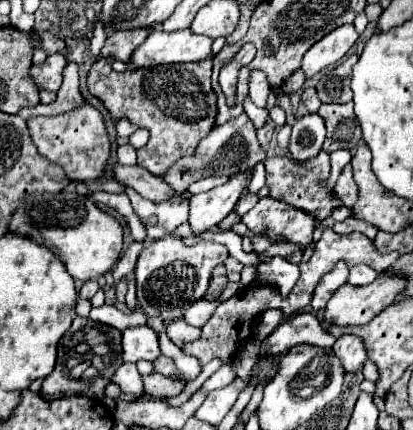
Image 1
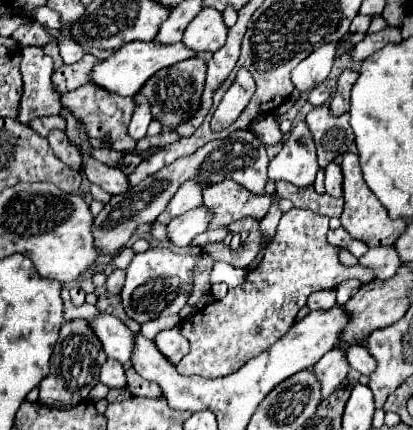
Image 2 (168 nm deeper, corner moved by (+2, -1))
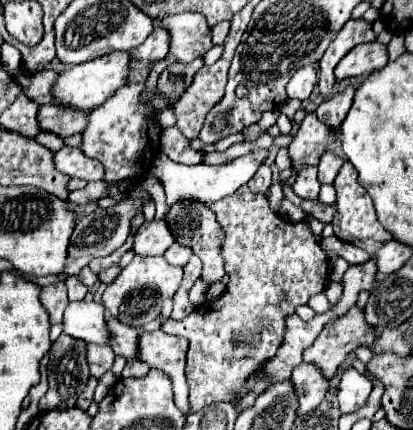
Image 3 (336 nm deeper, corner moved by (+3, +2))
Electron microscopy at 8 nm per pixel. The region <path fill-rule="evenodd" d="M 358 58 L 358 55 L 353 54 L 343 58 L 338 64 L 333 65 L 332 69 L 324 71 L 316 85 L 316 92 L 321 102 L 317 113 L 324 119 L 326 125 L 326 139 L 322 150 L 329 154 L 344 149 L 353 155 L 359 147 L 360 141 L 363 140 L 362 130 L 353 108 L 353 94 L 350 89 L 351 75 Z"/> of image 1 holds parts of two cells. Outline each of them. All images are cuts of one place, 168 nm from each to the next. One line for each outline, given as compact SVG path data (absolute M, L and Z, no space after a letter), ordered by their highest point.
M350 55L332 66L332 69L324 71L318 79L316 92L321 104L346 104L353 102L353 94L350 89L351 75L354 64L358 61L358 55Z
M353 102L321 104L317 113L324 119L326 125L326 139L322 150L330 154L339 149L344 149L352 155L355 154L363 137Z

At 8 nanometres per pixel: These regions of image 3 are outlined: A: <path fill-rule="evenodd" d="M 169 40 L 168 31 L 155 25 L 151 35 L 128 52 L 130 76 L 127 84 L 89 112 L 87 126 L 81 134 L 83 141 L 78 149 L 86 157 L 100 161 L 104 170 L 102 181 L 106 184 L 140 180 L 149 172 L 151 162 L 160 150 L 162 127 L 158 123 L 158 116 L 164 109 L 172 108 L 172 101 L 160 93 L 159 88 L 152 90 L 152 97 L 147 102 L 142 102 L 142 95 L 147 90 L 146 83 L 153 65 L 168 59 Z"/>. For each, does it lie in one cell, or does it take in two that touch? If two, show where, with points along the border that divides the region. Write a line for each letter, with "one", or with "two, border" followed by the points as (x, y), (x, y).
A: one

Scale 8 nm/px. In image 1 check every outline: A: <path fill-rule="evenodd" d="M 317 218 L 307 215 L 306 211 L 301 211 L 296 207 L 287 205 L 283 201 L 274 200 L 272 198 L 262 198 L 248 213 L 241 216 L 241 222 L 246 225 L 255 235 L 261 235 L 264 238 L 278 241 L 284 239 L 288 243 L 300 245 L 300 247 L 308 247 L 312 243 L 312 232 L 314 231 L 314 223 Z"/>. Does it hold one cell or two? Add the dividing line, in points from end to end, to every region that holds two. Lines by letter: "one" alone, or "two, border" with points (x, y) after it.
A: one

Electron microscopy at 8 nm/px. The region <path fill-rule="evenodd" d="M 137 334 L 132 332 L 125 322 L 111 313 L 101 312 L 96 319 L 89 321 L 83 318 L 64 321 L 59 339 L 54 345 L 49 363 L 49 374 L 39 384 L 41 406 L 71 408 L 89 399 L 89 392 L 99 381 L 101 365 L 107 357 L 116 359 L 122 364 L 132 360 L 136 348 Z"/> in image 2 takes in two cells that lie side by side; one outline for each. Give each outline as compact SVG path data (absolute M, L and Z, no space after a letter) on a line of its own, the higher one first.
M101 312L96 319L89 321L89 327L92 327L93 334L100 340L107 357L122 364L132 360L137 334L124 321L111 313Z
M80 318L64 321L59 339L54 345L49 363L49 374L39 384L39 398L41 406L71 408L89 399L89 392L99 381L101 365L105 364L105 355L100 340L89 327L89 320Z

